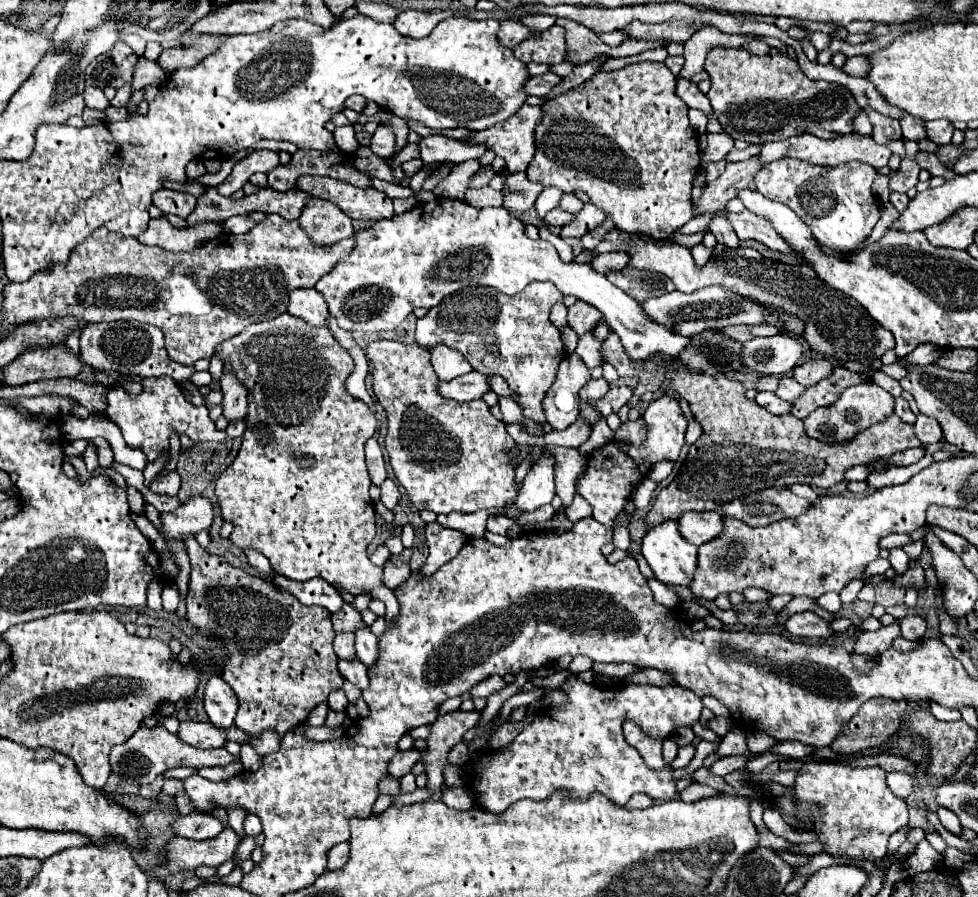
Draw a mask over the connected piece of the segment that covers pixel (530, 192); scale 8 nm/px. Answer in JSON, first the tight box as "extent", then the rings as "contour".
{"extent":[504,174,544,212],"contour":[[[512,174],[504,184],[504,208],[524,212],[534,206],[538,194],[544,190],[542,184],[530,182],[526,174]]]}

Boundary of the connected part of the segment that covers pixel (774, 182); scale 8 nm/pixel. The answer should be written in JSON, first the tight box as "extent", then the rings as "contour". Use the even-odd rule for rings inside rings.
{"extent":[754,158,880,252],"contour":[[[780,158],[756,172],[754,184],[762,196],[792,208],[820,244],[836,252],[852,252],[870,236],[880,218],[880,200],[872,194],[876,174],[876,168],[864,162],[816,166],[796,158]]]}

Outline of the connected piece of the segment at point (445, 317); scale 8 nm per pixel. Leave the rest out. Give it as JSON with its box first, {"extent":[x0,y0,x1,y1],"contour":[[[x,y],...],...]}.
{"extent":[416,282,566,425],"contour":[[[550,282],[528,284],[528,288],[524,288],[520,294],[514,294],[514,296],[506,296],[488,286],[462,288],[446,296],[438,306],[430,308],[430,312],[418,320],[416,342],[424,348],[434,346],[436,342],[448,344],[450,348],[458,350],[476,372],[484,372],[486,376],[490,374],[502,376],[512,388],[514,402],[522,408],[522,414],[543,425],[546,423],[546,418],[542,408],[542,398],[552,386],[558,364],[566,354],[564,344],[560,340],[560,330],[548,320],[550,308],[558,302],[562,302],[562,294],[556,292],[556,286],[552,286]]]}

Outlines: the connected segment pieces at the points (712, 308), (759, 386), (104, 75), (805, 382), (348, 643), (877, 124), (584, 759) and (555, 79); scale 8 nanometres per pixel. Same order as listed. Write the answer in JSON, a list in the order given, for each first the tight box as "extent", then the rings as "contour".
[{"extent":[640,288,764,336],"contour":[[[702,288],[694,294],[684,292],[670,292],[660,298],[648,298],[640,302],[640,308],[644,314],[664,328],[680,334],[680,336],[694,336],[708,328],[726,328],[732,324],[762,324],[764,318],[760,316],[760,308],[756,304],[748,304],[748,300],[734,300],[734,296],[728,296],[724,288]]]},{"extent":[754,376,778,392],"contour":[[[760,376],[758,380],[756,380],[756,386],[754,386],[754,390],[756,392],[760,392],[760,390],[776,390],[776,384],[778,384],[778,378],[776,376]]]},{"extent":[86,42,138,88],"contour":[[[116,42],[114,48],[98,56],[86,70],[86,78],[94,80],[96,88],[120,88],[126,82],[132,82],[132,72],[138,62],[138,56],[124,42]]]},{"extent":[794,358,832,388],"contour":[[[824,358],[822,360],[808,360],[808,362],[804,362],[804,364],[800,364],[800,366],[794,368],[794,378],[804,388],[808,388],[808,386],[816,384],[820,378],[830,376],[830,372],[832,372],[830,360],[824,360]]]},{"extent":[334,632,356,658],"contour":[[[340,632],[334,640],[334,650],[340,658],[352,658],[356,654],[354,650],[354,634],[352,632]]]},{"extent":[864,108,902,144],"contour":[[[864,108],[864,112],[868,114],[868,118],[870,118],[872,126],[874,126],[872,138],[874,138],[876,144],[888,144],[890,140],[900,140],[902,138],[902,130],[900,130],[898,120],[882,116],[882,114],[874,112],[872,108]]]},{"extent":[474,674,702,814],"contour":[[[576,674],[568,676],[560,688],[568,696],[568,704],[562,708],[548,708],[540,716],[534,718],[530,726],[526,726],[508,746],[498,752],[480,752],[478,762],[484,764],[482,776],[474,782],[474,790],[482,808],[494,814],[502,814],[510,804],[530,798],[530,800],[546,800],[552,792],[564,790],[572,800],[588,800],[590,794],[600,792],[616,806],[626,806],[626,802],[642,792],[654,800],[674,800],[676,798],[676,778],[674,769],[666,767],[663,772],[652,770],[644,764],[640,752],[624,740],[622,722],[626,718],[634,720],[648,736],[652,738],[668,738],[678,726],[692,726],[702,712],[702,700],[688,692],[686,688],[668,686],[616,686],[616,688],[600,688],[585,683]]]},{"extent":[524,72,562,96],"contour":[[[546,72],[546,74],[540,74],[540,76],[530,76],[524,90],[530,96],[546,96],[554,86],[560,84],[560,80],[562,78],[552,74],[552,72]]]}]

